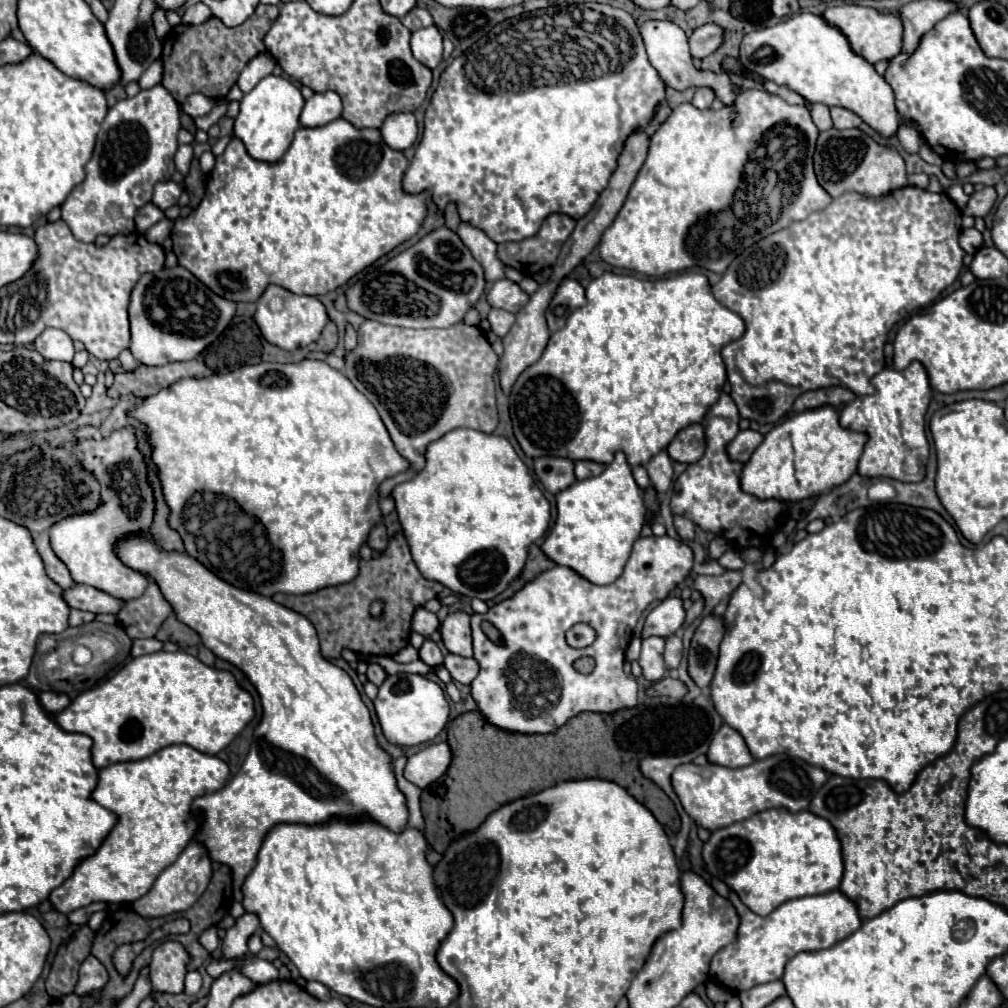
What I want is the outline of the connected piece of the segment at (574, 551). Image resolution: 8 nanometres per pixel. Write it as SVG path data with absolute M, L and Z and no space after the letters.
M618 452L600 476L578 480L556 494L556 506L558 516L542 544L544 554L556 564L576 570L592 584L612 584L624 570L646 514L642 490L632 478L626 456Z

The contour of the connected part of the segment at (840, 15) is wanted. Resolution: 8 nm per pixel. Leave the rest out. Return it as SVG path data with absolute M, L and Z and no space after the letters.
M840 4L840 6L830 6L822 14L830 24L838 26L844 36L850 40L850 46L856 54L864 56L868 62L876 64L878 60L884 58L894 58L900 54L902 48L902 20L898 12L880 12L876 8L868 6L858 6L858 4Z

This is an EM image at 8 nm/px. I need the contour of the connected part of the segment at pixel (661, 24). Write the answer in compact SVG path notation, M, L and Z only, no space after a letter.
M646 20L640 24L640 34L644 38L646 44L646 52L648 52L648 60L650 64L660 72L662 80L676 90L684 90L688 86L710 86L716 90L716 96L724 102L724 104L732 104L736 94L732 92L732 82L728 78L728 74L714 74L714 72L702 72L698 68L694 68L690 50L688 50L688 38L684 34L684 30L670 22L670 20Z

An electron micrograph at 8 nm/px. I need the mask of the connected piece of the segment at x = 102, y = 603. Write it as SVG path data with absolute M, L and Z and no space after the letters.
M78 584L70 590L64 590L64 600L68 602L68 606L72 608L80 608L80 610L88 610L94 614L116 614L120 612L120 608L126 604L120 598L114 598L98 588L86 586L86 584Z

